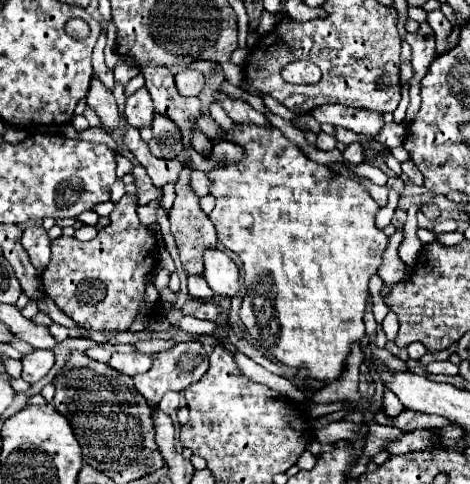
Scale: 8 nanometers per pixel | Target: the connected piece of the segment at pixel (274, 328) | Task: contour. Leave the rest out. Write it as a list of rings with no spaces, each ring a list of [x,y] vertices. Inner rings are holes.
[[[202,113],[196,119],[196,127],[210,141],[230,141],[244,149],[242,159],[218,159],[218,167],[206,173],[212,181],[210,195],[216,199],[210,221],[214,223],[218,241],[240,257],[244,269],[246,295],[240,305],[242,323],[260,343],[260,349],[272,353],[282,365],[296,371],[306,369],[312,381],[336,381],[342,375],[350,345],[364,337],[362,317],[368,299],[368,279],[376,275],[388,243],[388,237],[374,224],[378,213],[376,201],[358,181],[310,161],[276,127],[258,127],[246,121],[236,123],[234,129],[222,129],[210,113]],[[344,245],[348,247],[350,263],[354,261],[358,267],[334,267],[334,257],[336,253],[340,255],[340,249],[344,253]],[[270,309],[276,311],[276,319],[270,319]]]

